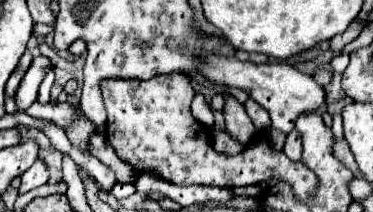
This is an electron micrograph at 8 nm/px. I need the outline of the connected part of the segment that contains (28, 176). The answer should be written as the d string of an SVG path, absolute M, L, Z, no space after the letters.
M38 158L38 160L22 174L22 184L20 184L18 194L26 194L28 190L32 190L32 188L36 188L36 186L46 184L46 180L48 180L48 168L46 168L46 164Z

